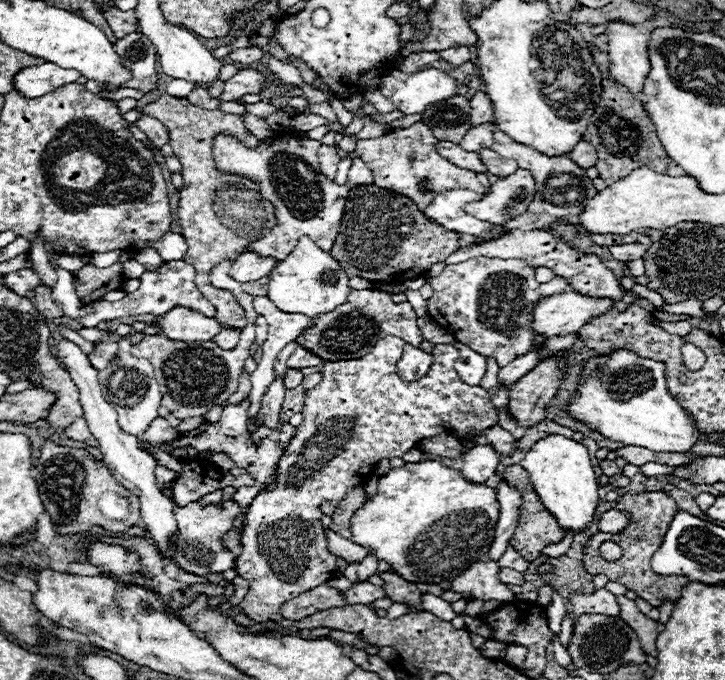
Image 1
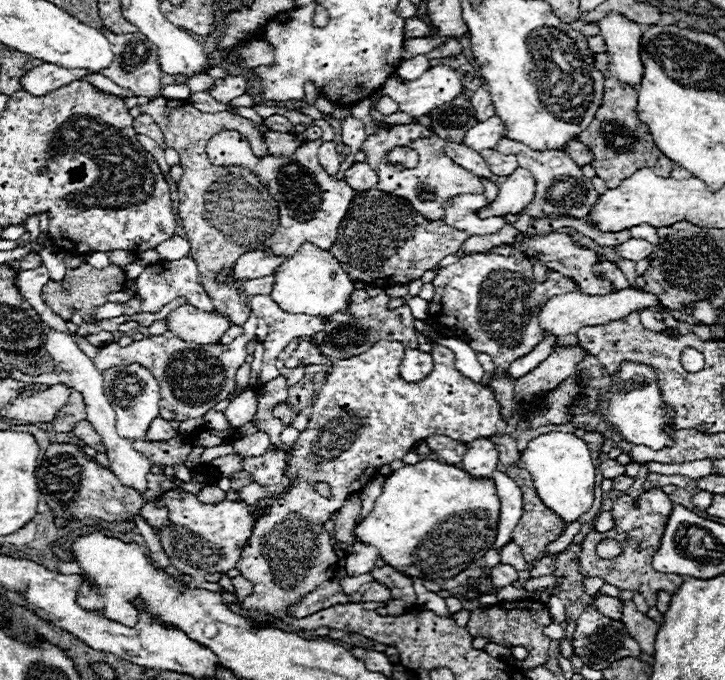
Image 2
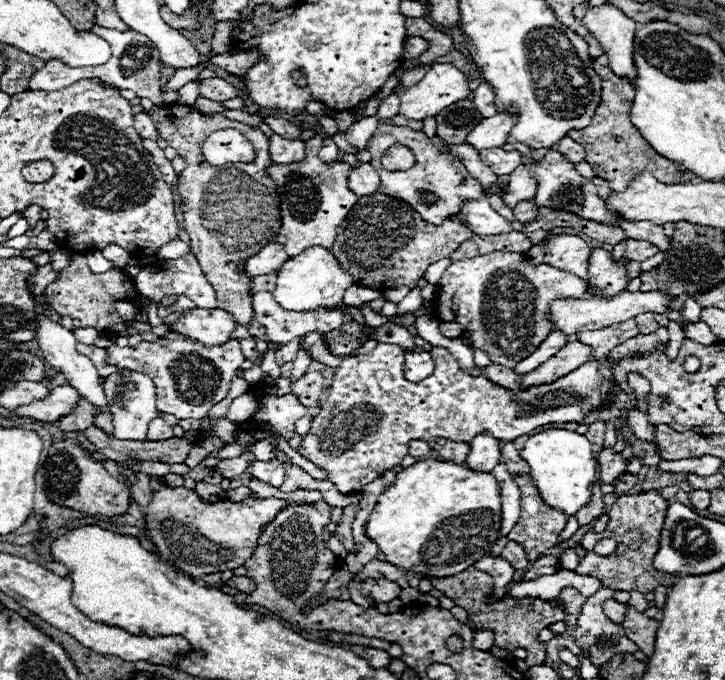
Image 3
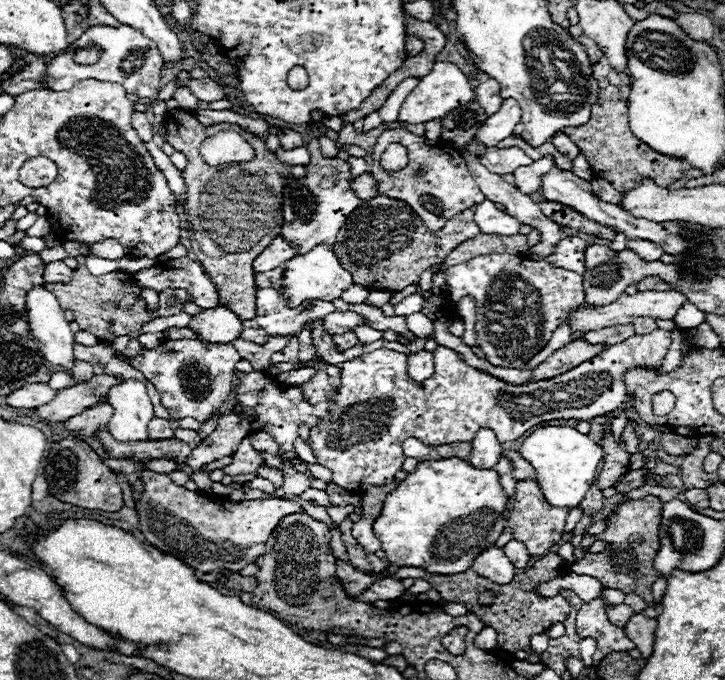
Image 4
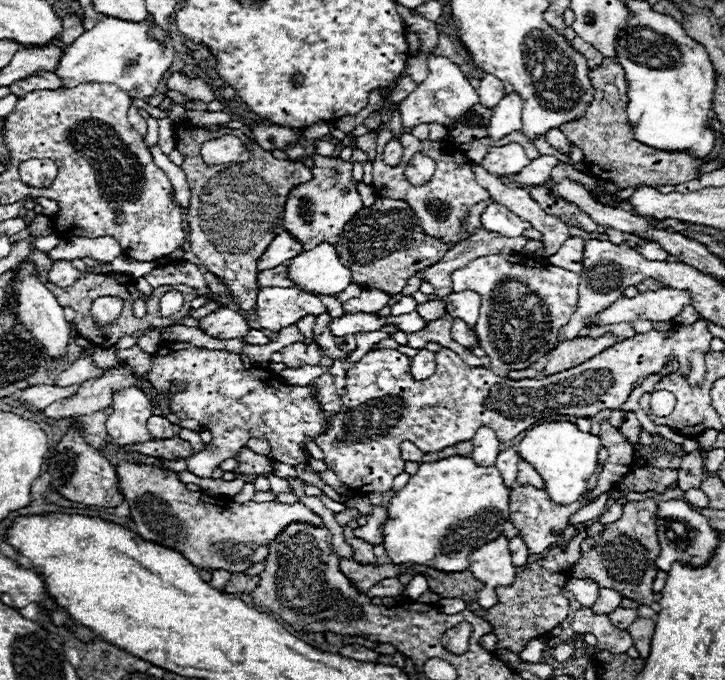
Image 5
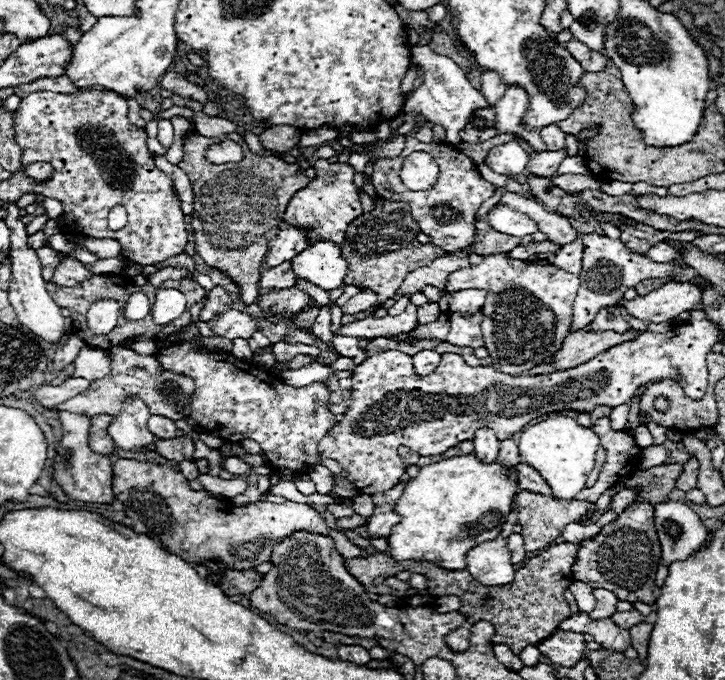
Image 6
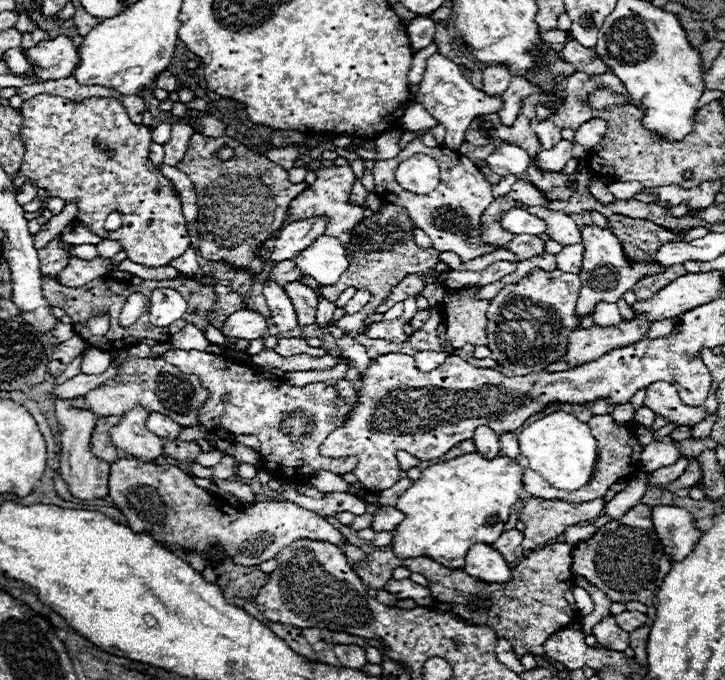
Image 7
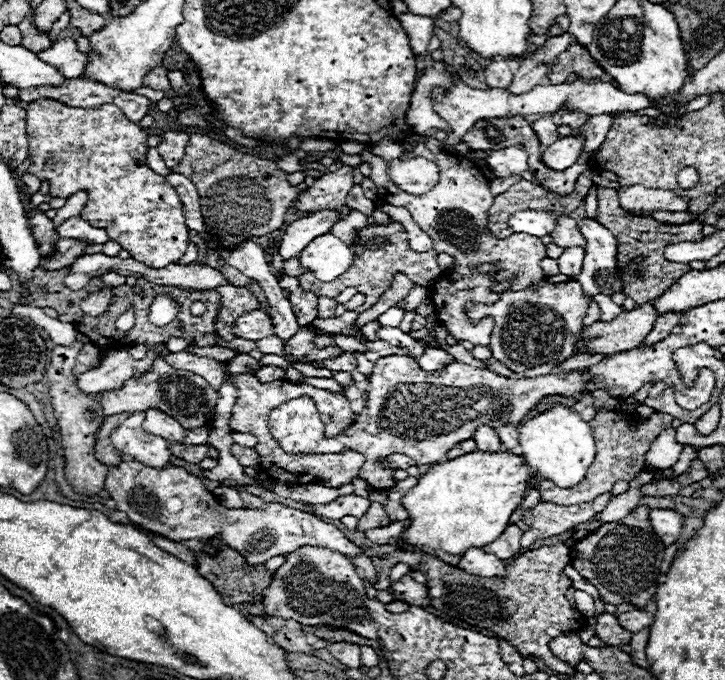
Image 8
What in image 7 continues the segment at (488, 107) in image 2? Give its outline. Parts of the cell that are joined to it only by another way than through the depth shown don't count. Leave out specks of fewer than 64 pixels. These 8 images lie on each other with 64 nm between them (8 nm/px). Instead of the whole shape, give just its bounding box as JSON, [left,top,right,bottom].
[482,66,512,96]

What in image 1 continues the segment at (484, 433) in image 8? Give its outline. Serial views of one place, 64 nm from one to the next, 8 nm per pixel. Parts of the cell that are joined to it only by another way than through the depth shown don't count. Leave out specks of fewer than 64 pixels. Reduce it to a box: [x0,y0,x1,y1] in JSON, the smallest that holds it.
[460,444,498,484]

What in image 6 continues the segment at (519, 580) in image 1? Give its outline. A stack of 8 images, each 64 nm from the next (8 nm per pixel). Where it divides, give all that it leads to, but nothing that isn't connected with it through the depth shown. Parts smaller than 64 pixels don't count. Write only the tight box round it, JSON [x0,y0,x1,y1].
[466,523,514,586]

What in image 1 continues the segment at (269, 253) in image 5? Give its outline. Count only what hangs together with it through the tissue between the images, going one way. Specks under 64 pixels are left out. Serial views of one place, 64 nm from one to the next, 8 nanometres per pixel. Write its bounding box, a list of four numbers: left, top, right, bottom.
[230,252,276,282]

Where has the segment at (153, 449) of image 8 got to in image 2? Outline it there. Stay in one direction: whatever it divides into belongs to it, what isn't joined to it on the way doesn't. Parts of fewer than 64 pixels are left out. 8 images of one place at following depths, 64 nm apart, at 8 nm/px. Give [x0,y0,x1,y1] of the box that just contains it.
[104,364,160,440]

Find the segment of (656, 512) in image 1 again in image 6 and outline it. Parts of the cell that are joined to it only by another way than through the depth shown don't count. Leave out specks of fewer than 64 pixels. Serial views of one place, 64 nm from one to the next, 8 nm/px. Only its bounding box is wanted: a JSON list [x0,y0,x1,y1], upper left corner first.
[572,502,660,602]

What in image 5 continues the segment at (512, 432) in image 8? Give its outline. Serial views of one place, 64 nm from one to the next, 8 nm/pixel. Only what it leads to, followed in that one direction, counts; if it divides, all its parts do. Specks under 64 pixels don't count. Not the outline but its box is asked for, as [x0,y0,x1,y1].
[494,448,518,488]

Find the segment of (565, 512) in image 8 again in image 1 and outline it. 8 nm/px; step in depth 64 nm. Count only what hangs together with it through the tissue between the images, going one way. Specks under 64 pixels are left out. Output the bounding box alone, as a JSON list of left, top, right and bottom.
[498,464,564,562]

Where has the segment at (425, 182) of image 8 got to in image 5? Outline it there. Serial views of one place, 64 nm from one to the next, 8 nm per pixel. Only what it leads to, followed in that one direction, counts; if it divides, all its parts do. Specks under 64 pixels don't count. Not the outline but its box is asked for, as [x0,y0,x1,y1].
[406,153,434,186]

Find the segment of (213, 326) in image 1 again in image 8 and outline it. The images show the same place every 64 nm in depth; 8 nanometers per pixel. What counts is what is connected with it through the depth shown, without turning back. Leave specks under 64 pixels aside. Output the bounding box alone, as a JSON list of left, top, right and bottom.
[232,310,274,342]

